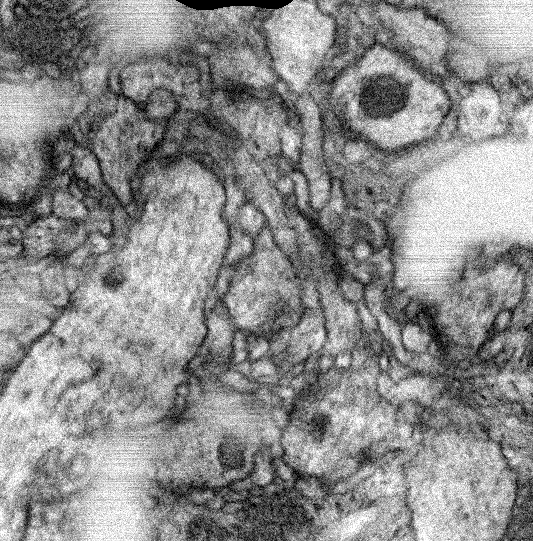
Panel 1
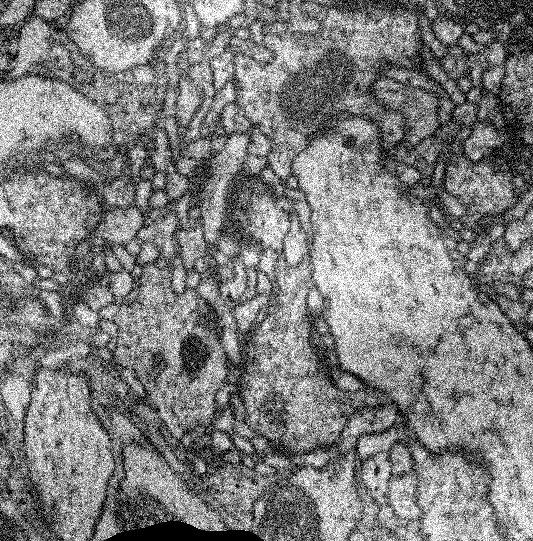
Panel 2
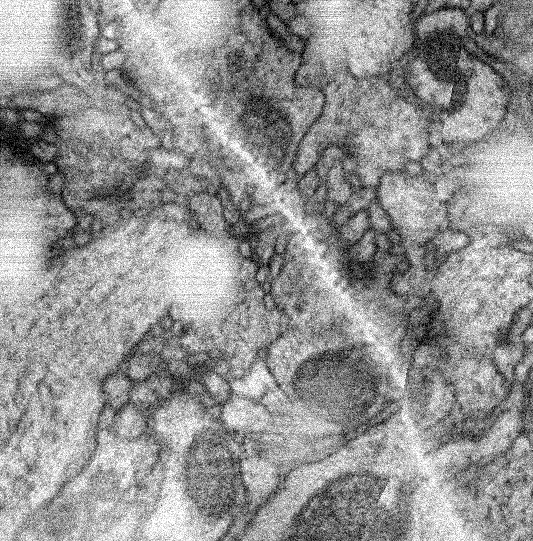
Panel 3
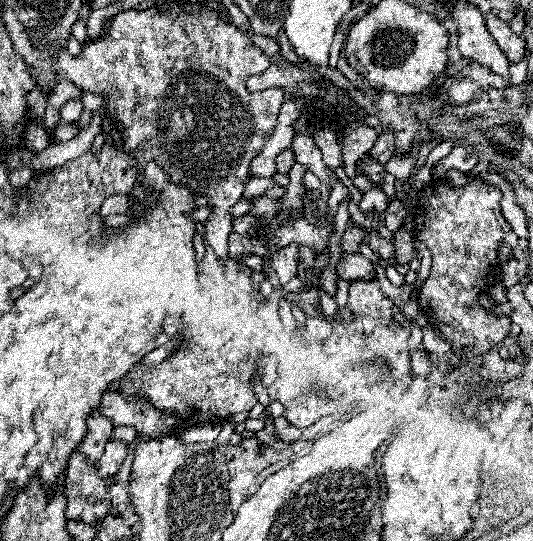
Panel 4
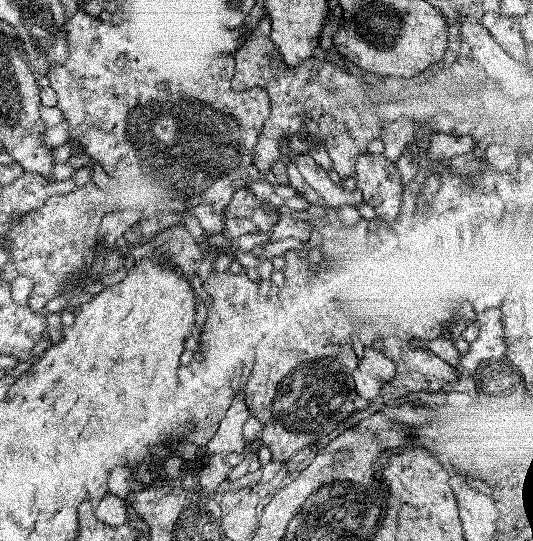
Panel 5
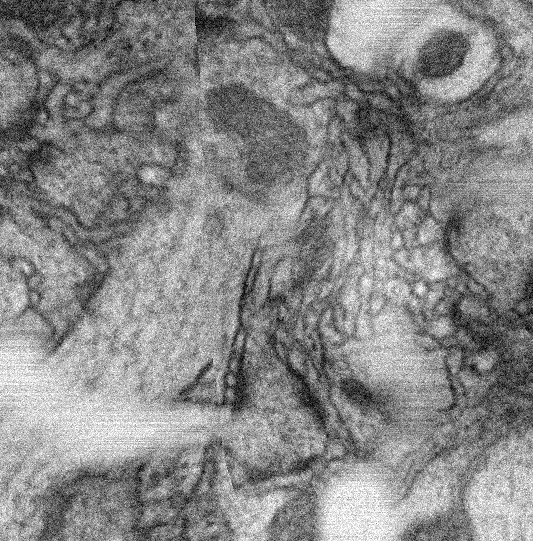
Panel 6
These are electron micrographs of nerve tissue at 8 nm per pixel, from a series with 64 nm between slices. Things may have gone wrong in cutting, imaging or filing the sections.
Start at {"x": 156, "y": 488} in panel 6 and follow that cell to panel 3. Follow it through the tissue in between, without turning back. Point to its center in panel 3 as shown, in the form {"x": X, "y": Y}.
{"x": 117, "y": 465}

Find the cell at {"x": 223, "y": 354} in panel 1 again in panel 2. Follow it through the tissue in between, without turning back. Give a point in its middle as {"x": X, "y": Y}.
{"x": 295, "y": 245}

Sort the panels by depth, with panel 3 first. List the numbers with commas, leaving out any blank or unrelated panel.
3, 5, 4, 6, 2, 1

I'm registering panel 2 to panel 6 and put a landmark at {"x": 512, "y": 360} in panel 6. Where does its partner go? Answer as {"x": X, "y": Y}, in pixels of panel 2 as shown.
{"x": 63, "y": 319}

